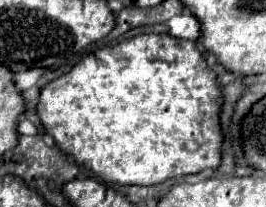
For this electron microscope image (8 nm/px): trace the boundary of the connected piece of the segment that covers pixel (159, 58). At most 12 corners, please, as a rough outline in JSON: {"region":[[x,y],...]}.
{"region":[[137,35],[49,81],[37,115],[111,185],[221,161],[195,41]]}

